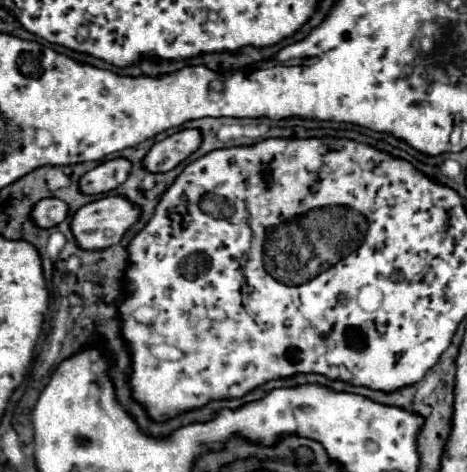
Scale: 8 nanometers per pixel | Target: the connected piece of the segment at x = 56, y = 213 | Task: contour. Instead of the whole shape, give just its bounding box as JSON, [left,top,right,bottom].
[34,197,68,227]

